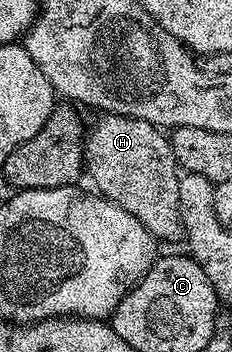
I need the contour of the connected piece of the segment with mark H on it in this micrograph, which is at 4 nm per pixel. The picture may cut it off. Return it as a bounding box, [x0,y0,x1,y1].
[83,113,185,243]

